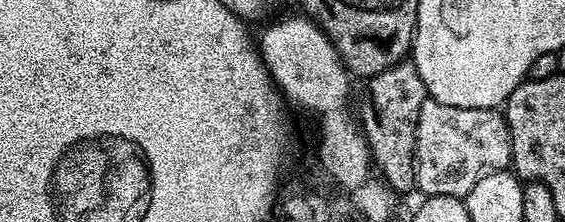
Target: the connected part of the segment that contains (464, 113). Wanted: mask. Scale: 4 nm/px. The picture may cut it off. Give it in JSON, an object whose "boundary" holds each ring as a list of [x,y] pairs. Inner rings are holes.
{"boundary":[[[429,97],[424,100],[422,109],[418,113],[412,160],[416,178],[415,190],[421,191],[421,196],[441,195],[463,199],[482,177],[495,171],[509,170],[512,161],[512,146],[508,122],[496,109],[466,109],[454,105],[442,105],[436,99]]]}

